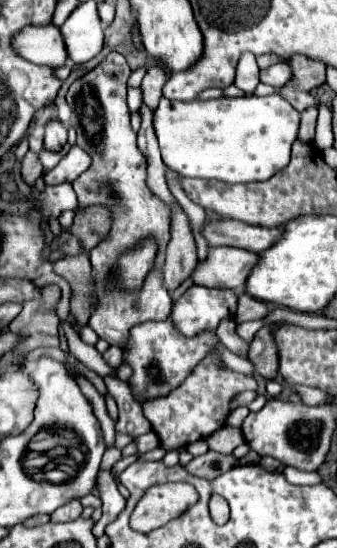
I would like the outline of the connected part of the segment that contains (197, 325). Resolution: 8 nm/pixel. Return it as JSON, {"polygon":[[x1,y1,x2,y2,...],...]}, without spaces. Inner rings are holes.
{"polygon":[[194,285,174,303,170,319,186,337,216,331,222,319,234,319,238,293,236,289,204,289]]}

